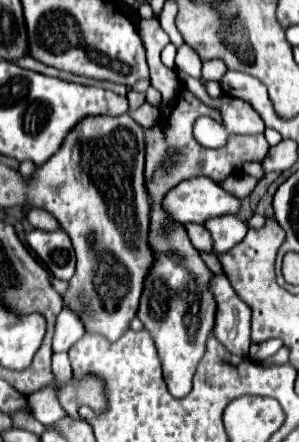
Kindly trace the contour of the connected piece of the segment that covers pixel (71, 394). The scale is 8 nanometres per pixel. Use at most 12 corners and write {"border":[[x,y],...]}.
{"border":[[88,377],[60,389],[60,405],[78,419],[78,405],[104,409],[102,385]]}

